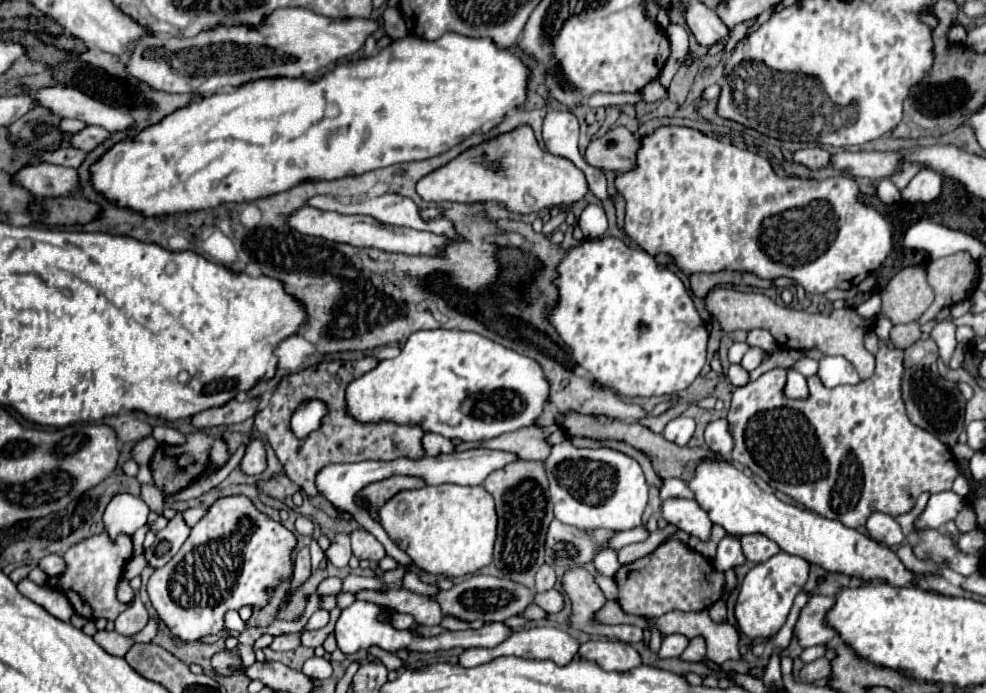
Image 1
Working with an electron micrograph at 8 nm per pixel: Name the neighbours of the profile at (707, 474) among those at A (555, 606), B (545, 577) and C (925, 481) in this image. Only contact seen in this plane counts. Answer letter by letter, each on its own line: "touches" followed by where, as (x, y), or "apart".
A: apart
B: apart
C: touches (828, 517)

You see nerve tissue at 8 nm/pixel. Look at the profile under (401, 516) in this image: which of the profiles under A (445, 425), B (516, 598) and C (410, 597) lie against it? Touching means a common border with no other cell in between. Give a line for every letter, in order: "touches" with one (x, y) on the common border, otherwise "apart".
A: apart
B: touches (474, 573)
C: apart

